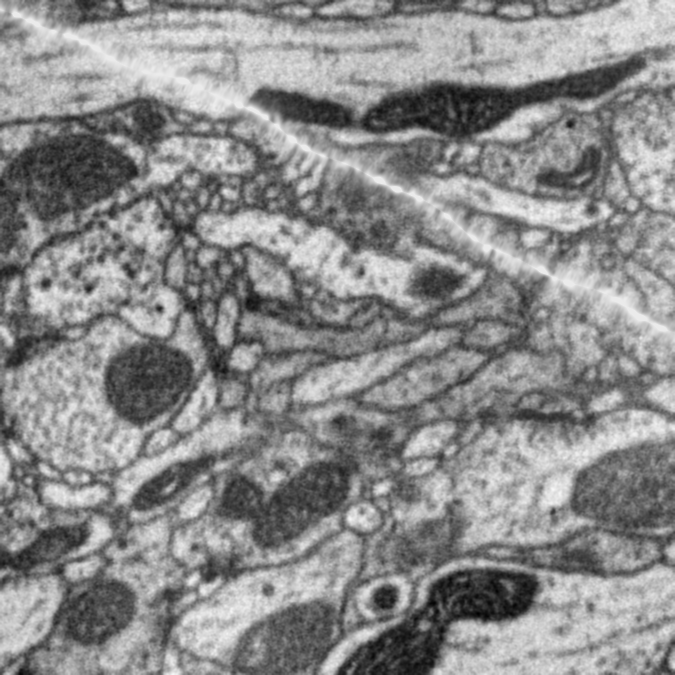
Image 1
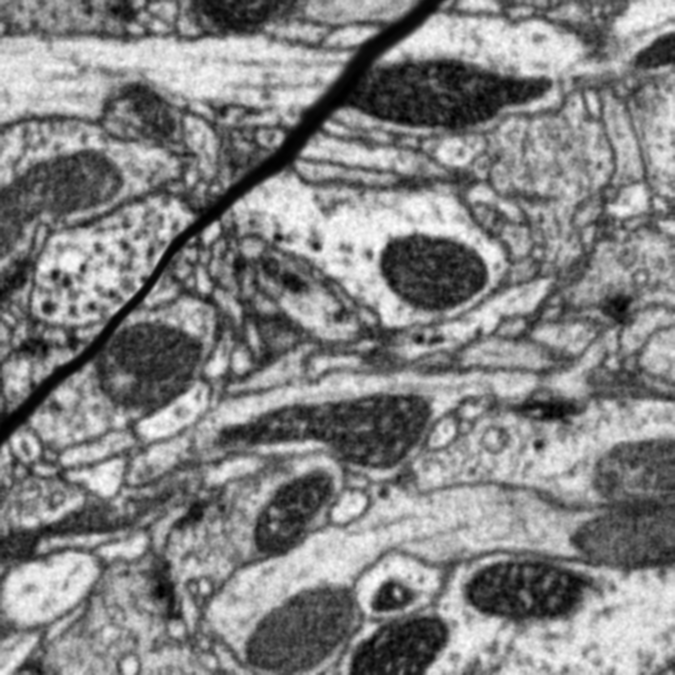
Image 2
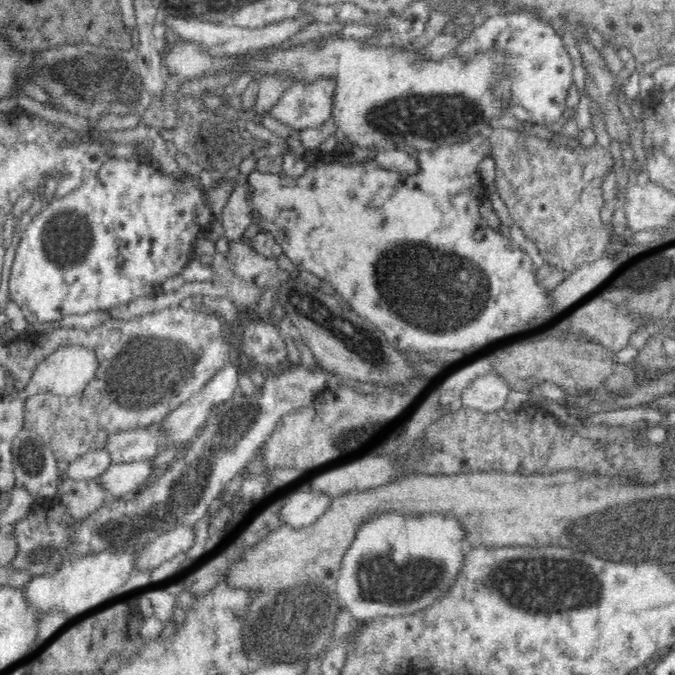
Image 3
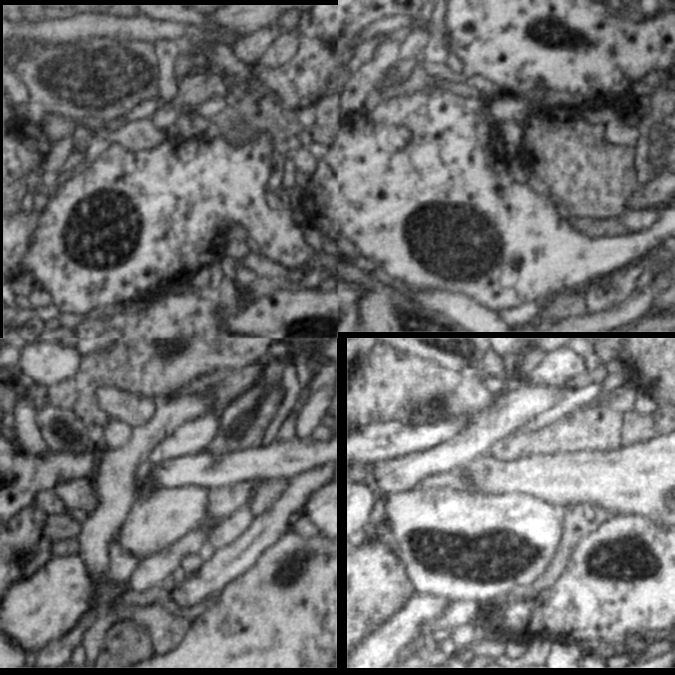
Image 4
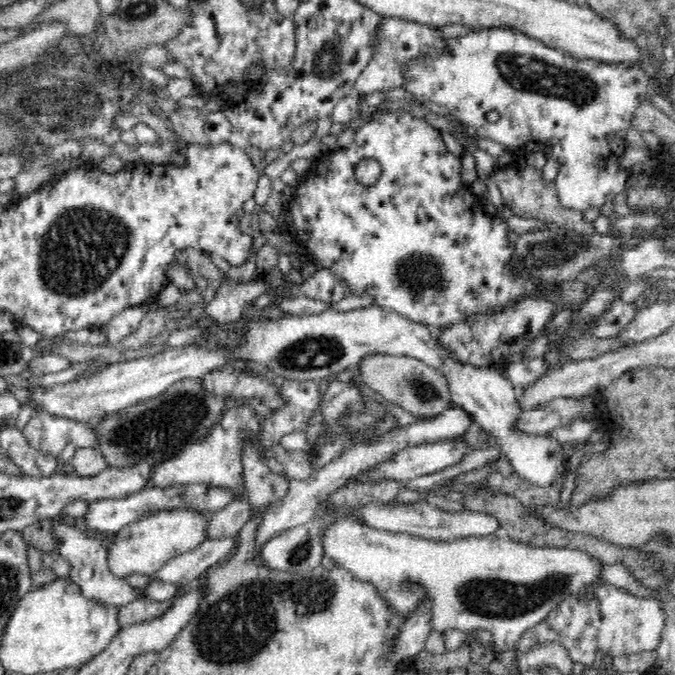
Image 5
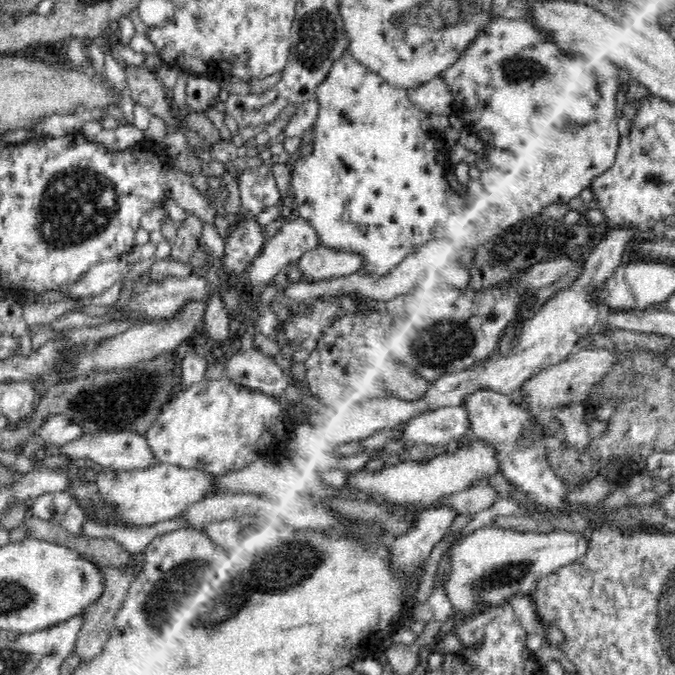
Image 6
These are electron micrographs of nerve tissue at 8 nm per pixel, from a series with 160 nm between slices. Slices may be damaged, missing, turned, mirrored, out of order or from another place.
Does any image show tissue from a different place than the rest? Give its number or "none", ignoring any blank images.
none

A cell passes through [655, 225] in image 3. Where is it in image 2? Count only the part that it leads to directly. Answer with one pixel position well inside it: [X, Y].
[633, 201]

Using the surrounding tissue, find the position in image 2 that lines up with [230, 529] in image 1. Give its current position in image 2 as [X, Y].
[233, 522]

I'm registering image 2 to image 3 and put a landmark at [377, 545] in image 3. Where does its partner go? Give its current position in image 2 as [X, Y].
[396, 554]

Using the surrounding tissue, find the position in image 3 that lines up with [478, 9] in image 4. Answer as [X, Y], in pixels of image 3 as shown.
[462, 45]

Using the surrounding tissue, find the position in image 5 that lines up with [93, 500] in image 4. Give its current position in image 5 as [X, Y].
[62, 537]

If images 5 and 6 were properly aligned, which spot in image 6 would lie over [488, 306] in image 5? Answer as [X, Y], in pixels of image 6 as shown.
[470, 288]

